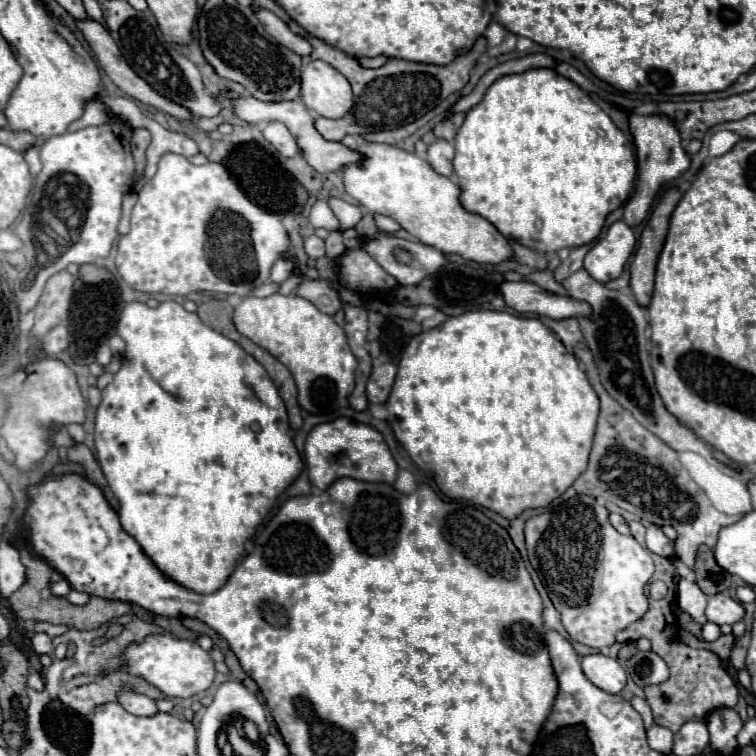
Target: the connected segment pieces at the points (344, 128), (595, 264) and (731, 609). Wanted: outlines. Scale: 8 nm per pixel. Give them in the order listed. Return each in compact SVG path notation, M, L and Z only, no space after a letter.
M318 116L318 118L314 120L314 128L316 128L326 140L332 140L332 142L340 142L346 134L366 134L366 132L368 132L366 128L356 126L348 116L338 118L338 120Z
M614 222L606 236L590 248L590 252L584 258L584 268L588 274L606 284L610 280L616 280L622 270L626 260L630 258L632 250L636 246L636 238L632 230L626 226L626 222Z
M714 594L708 598L706 606L706 618L718 626L734 624L744 618L744 608L738 600L726 596L726 594Z

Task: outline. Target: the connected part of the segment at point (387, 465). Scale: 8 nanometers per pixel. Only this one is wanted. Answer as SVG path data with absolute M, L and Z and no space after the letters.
M338 418L334 422L318 424L306 438L304 458L308 466L308 476L312 486L326 490L336 478L348 476L366 482L386 482L392 484L398 474L398 466L390 454L388 444L382 434L368 424L356 424L350 418Z

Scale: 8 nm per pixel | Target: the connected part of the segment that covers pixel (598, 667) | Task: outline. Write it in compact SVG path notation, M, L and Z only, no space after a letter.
M590 654L582 658L582 670L586 678L604 692L620 694L626 686L626 672L616 658L604 654Z

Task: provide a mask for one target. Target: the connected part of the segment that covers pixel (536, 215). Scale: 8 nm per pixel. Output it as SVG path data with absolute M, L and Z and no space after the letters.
M534 68L534 70L526 70L522 74L508 74L508 76L498 78L498 82L488 86L482 102L466 112L466 120L464 120L462 128L456 133L452 144L454 144L452 173L453 171L456 172L456 176L460 180L462 206L468 212L480 214L486 220L490 220L498 228L498 232L502 236L512 238L512 240L516 240L516 242L520 242L520 244L524 244L524 246L528 246L532 250L538 250L538 252L558 252L562 248L576 248L576 246L590 244L600 234L600 230L602 230L602 226L606 222L606 216L612 210L620 208L628 200L630 190L634 186L634 178L636 178L634 150L630 148L630 144L628 144L626 136L622 134L622 130L610 120L610 116L586 92L580 90L580 86L576 86L572 80L560 76L552 68Z

